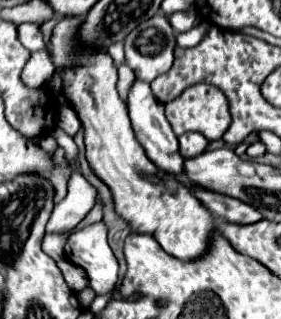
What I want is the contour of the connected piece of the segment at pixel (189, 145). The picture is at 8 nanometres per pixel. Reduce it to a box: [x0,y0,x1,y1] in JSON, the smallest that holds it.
[178,133,210,159]

